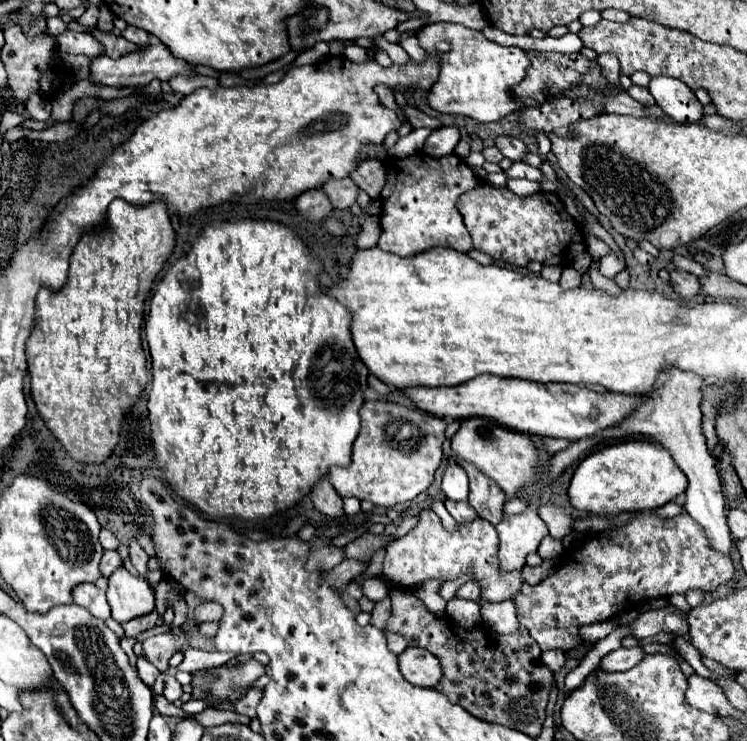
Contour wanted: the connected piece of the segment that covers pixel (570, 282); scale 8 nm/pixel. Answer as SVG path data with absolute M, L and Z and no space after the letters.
M565 267L563 273L561 273L561 279L559 279L559 285L561 285L563 291L579 287L581 285L581 273L579 271L571 271L571 267Z

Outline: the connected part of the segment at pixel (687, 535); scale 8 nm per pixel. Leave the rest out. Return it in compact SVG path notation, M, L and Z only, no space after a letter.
M643 511L637 513L633 521L629 521L625 527L597 533L597 539L589 539L577 551L577 555L567 565L563 565L555 575L543 579L535 587L523 583L519 593L513 597L513 603L517 609L519 623L539 643L541 651L561 649L567 653L579 645L577 629L581 625L607 621L621 611L635 609L645 599L687 593L689 589L703 589L709 593L717 585L727 583L731 577L731 561L721 561L717 551L711 549L703 527L699 527L699 523L695 523L687 513L681 513L675 519L661 519L653 511Z

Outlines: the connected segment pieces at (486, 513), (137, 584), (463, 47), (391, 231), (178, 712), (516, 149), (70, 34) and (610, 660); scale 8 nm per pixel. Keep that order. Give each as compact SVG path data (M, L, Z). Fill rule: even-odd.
M445 439L443 443L443 453L447 459L457 461L461 467L465 467L467 475L469 475L469 505L477 511L477 515L481 519L487 519L494 526L503 520L503 503L507 501L505 493L497 487L497 483L493 479L489 479L487 475L483 475L475 465L461 461L455 457L453 449L451 449L451 439Z
M119 567L109 577L107 601L111 605L111 617L117 623L125 623L155 609L155 593L151 585L143 577L131 575L125 567Z
M427 23L419 31L415 31L415 37L419 39L419 45L427 55L437 53L439 41L451 45L451 51L437 55L439 79L427 95L431 109L449 115L465 115L479 123L491 123L517 111L517 107L523 107L523 103L519 103L509 93L509 87L525 79L525 71L529 67L529 57L523 49L501 47L493 41L487 41L481 31L473 31L457 23Z
M417 153L405 159L387 157L383 167L387 183L381 189L381 237L377 247L401 257L415 255L431 247L451 247L463 253L473 247L455 203L461 193L477 185L477 177L461 157L447 155L433 159Z
M163 695L156 698L156 709L162 715L178 717L178 718L193 718L193 714L184 712L181 708L169 703Z
M499 135L495 137L495 147L499 149L501 147L501 153L503 157L511 159L511 161L521 161L521 155L529 153L523 145L521 139L515 139L515 137L509 137L509 135Z
M65 31L57 37L59 51L69 53L69 55L85 55L89 59L95 59L103 55L103 45L91 35L91 33L75 33L75 31Z
M641 645L633 647L633 649L617 649L617 651L611 651L607 653L601 663L599 663L599 669L605 671L605 673L613 673L613 671L629 671L631 667L635 667L639 663L639 659L643 659L643 651L641 651Z

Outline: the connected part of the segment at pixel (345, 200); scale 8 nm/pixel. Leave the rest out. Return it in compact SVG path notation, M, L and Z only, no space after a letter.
M345 177L345 179L329 179L327 183L321 185L321 189L329 197L329 201L331 201L331 205L335 209L347 209L357 199L357 185L353 183L351 177Z

